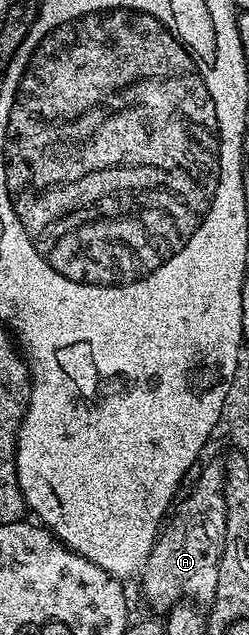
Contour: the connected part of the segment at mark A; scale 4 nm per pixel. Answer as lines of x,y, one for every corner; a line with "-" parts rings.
203,463
201,469
200,482
185,493
186,497
183,495
177,501
140,577
142,592
154,608
169,610
179,602
210,602
216,594
217,566
228,535
225,522
226,469
221,463

